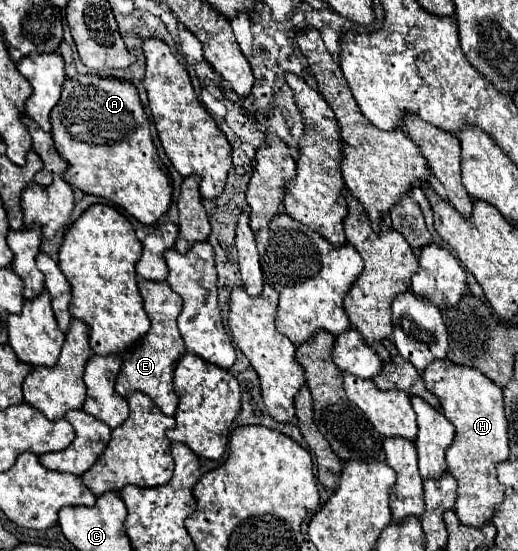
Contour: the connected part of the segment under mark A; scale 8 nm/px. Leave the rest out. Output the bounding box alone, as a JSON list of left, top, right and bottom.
[50,76,172,226]

